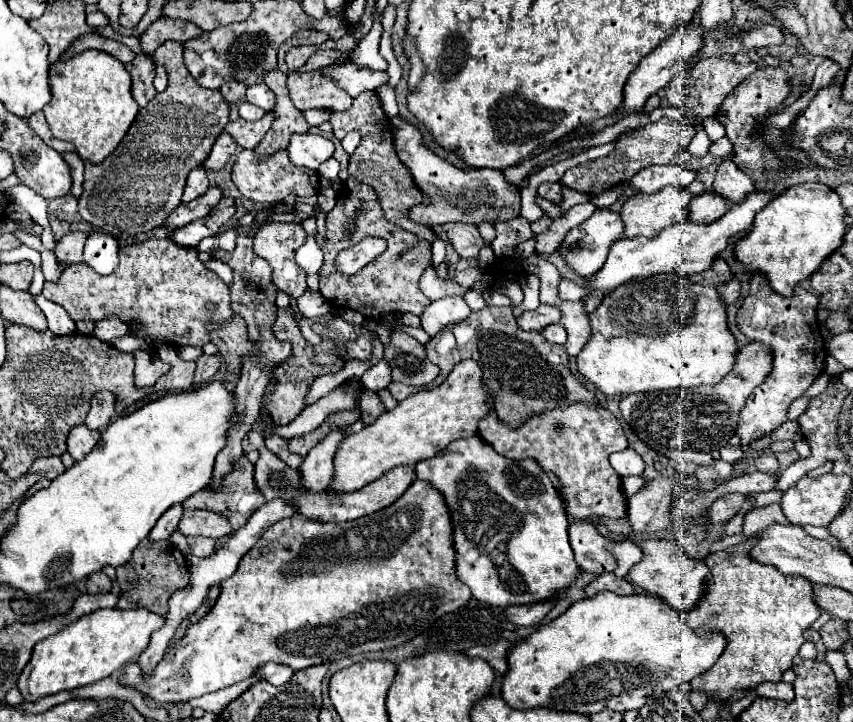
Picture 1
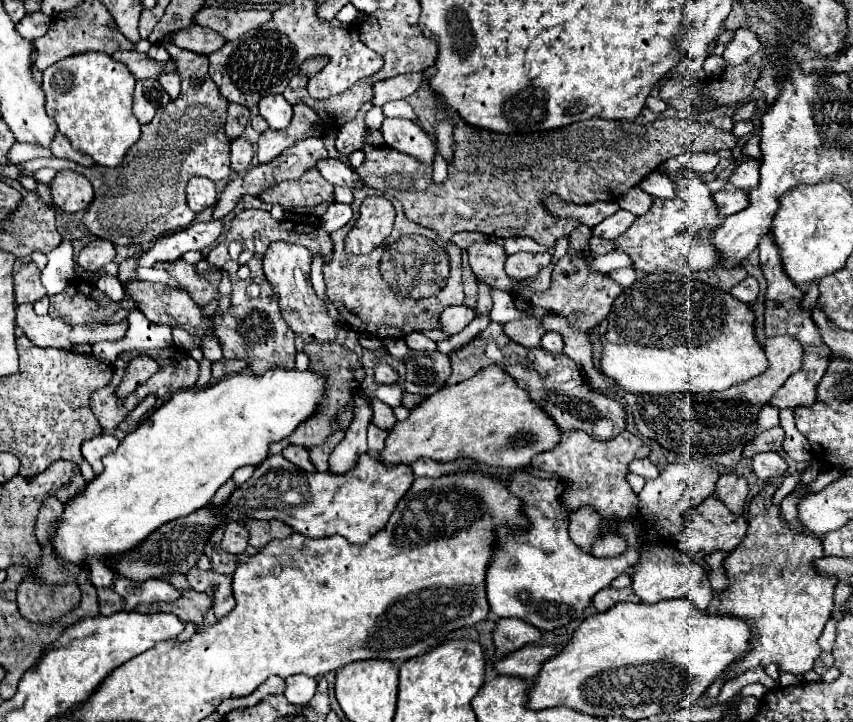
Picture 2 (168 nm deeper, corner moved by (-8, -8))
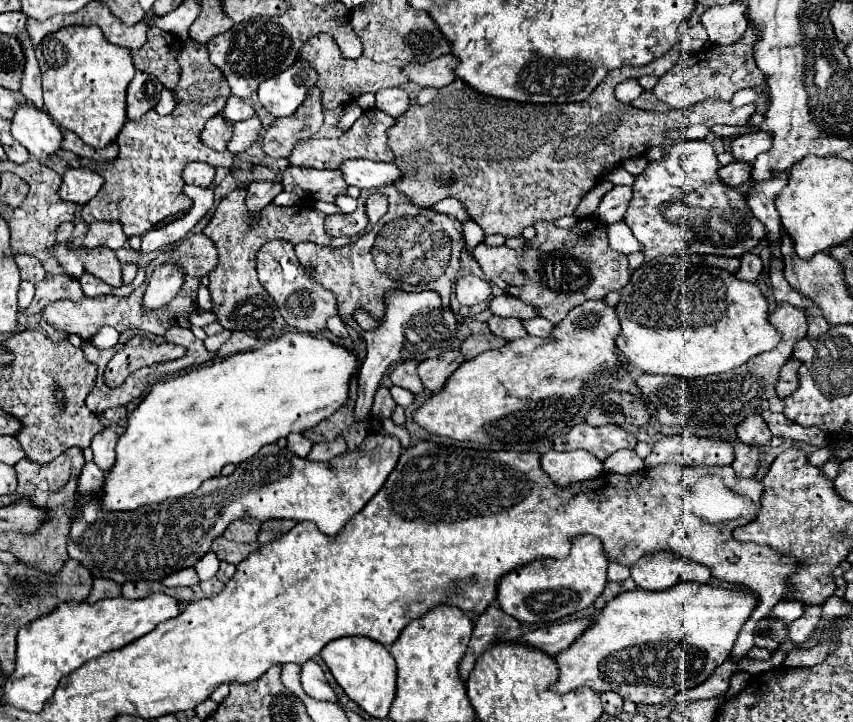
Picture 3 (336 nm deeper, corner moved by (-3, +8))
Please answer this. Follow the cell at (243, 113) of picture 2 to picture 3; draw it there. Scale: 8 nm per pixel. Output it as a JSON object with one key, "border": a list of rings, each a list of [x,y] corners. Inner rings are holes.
{"border":[[[217,114],[205,124],[205,128],[201,132],[201,140],[203,140],[203,144],[207,144],[207,148],[223,152],[223,150],[227,150],[227,144],[231,140],[231,128],[233,128],[233,124],[225,122],[223,116]]]}

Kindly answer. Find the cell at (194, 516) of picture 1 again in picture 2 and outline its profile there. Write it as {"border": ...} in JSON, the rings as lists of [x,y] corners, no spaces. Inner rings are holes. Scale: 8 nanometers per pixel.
{"border":[[[228,522],[220,546],[222,546],[222,550],[226,550],[230,554],[242,554],[246,550],[246,546],[248,546],[248,532],[246,532],[246,528],[236,524],[236,522]]]}

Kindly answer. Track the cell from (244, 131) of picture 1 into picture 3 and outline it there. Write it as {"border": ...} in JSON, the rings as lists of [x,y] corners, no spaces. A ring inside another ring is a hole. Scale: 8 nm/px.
{"border":[[[311,88],[307,100],[295,114],[291,114],[289,118],[279,118],[267,128],[263,136],[263,150],[271,158],[287,158],[291,156],[295,144],[313,138],[321,126],[323,126],[321,92],[319,88]]]}

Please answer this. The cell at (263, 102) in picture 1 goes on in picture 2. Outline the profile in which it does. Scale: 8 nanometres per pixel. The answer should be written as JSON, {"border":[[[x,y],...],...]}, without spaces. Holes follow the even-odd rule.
{"border":[[[270,94],[258,102],[258,112],[268,120],[270,128],[280,130],[290,124],[292,104],[288,104],[282,94]]]}

